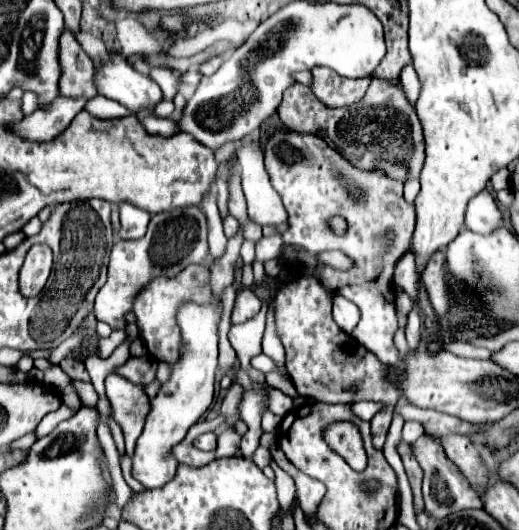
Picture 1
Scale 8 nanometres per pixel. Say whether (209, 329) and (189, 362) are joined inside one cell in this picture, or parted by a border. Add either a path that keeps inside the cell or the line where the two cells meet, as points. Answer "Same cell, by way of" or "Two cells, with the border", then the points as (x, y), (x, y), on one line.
Same cell, by way of (199, 347)

